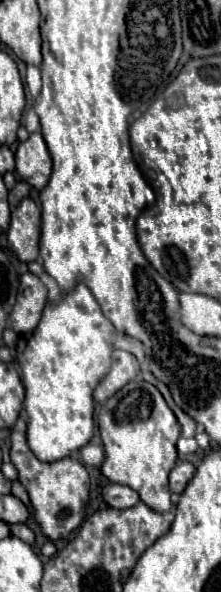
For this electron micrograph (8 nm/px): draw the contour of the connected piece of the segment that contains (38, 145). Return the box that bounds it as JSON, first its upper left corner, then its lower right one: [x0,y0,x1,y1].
[16,133,52,189]

